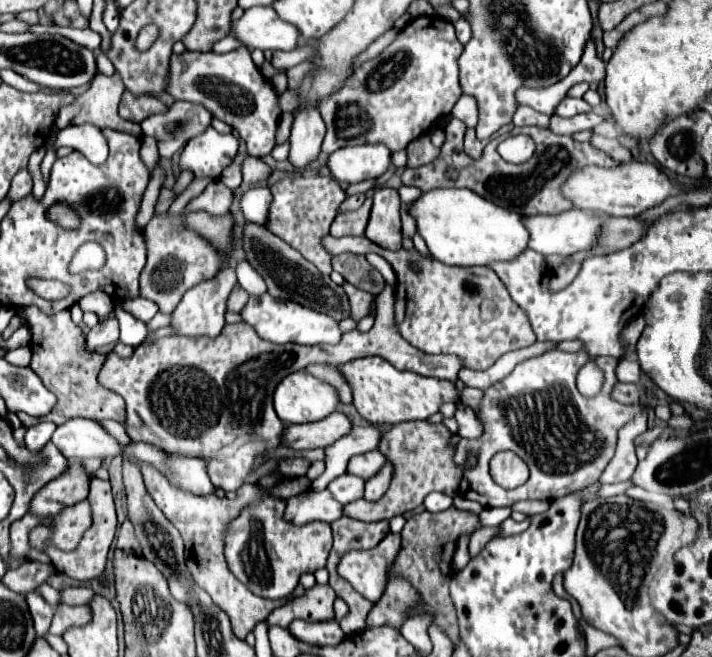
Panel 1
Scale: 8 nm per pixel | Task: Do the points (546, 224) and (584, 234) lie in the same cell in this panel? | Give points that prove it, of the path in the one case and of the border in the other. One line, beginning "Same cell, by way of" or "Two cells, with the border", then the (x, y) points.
Same cell, by way of (561, 233)

